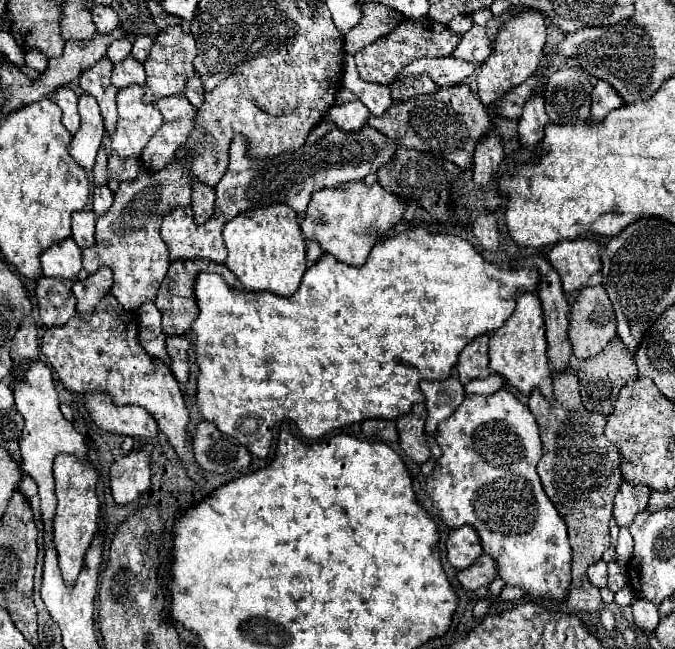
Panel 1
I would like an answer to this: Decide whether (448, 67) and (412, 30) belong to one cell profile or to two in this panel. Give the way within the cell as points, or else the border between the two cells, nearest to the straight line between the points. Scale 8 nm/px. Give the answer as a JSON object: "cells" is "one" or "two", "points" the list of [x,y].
{"cells":"two","points":[[394,80],[395,75],[398,75],[399,71],[402,71],[402,68],[406,66],[407,63],[413,62],[418,58],[441,58],[452,55]]}

